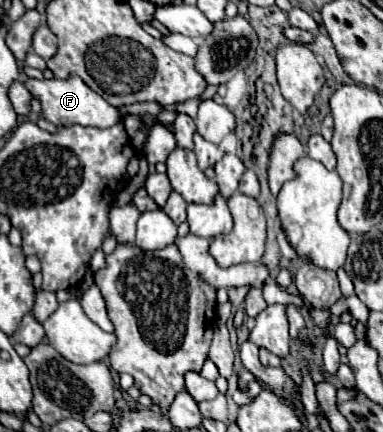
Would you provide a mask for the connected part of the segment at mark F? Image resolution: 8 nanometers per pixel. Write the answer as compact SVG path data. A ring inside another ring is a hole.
M71 74L65 80L61 80L61 78L51 78L51 80L27 78L25 88L41 102L41 118L45 118L47 122L61 126L61 128L67 128L73 124L111 128L113 124L117 124L119 120L123 120L127 116L125 112L109 106L109 102L105 102L99 94L95 94L77 74Z

